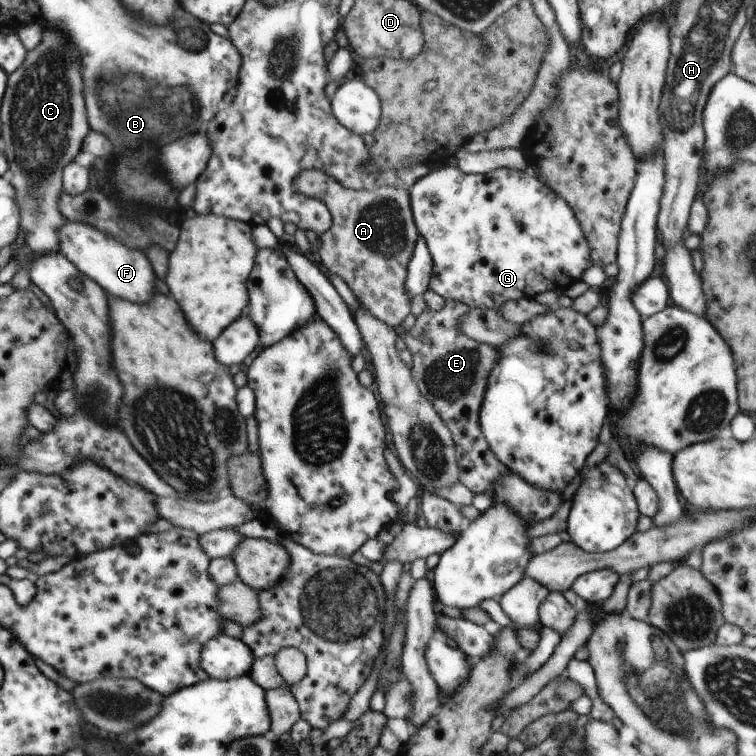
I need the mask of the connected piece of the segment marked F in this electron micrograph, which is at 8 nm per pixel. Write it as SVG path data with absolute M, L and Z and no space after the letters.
M65 220L59 228L60 248L67 260L76 265L80 273L86 274L96 284L108 290L108 294L120 296L132 302L148 302L154 290L154 272L148 258L139 249L128 247L110 233L104 233L83 221Z

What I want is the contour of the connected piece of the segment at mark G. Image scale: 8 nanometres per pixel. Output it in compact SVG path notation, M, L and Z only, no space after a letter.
M445 164L443 167L434 168L426 176L420 178L409 190L412 217L418 230L419 236L427 245L433 261L432 275L429 281L429 290L438 294L442 299L449 299L462 302L470 309L486 308L498 309L510 300L535 299L536 296L546 291L564 292L570 285L581 281L583 273L593 266L591 253L585 235L582 233L579 221L576 219L570 205L563 197L556 195L548 186L543 183L528 169L525 171L514 171L508 168L497 170L480 175L464 175L457 166Z

